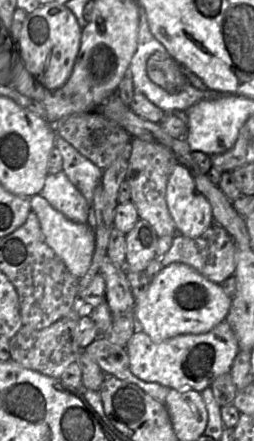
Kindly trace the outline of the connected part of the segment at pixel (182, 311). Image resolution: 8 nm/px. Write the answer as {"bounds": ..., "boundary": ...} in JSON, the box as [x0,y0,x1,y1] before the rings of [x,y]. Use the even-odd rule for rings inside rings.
{"bounds":[134,263,231,341],"boundary":[[[182,263],[162,268],[134,306],[137,331],[146,333],[154,341],[163,341],[182,334],[202,334],[225,320],[231,299],[220,284],[213,283],[195,269]]]}

